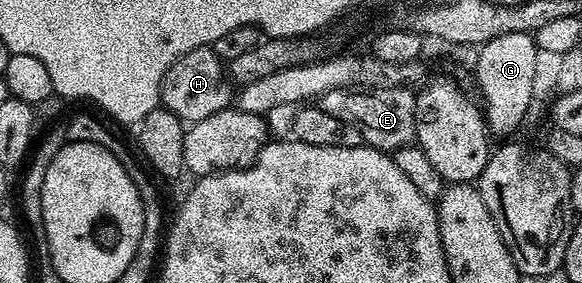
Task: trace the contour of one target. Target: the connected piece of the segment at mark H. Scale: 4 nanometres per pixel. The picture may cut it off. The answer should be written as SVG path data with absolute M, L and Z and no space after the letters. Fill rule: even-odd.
M209 46L182 52L180 58L169 67L161 83L160 103L168 112L189 124L211 118L211 114L219 114L230 107L234 100L235 88L227 75L226 61L221 60Z

